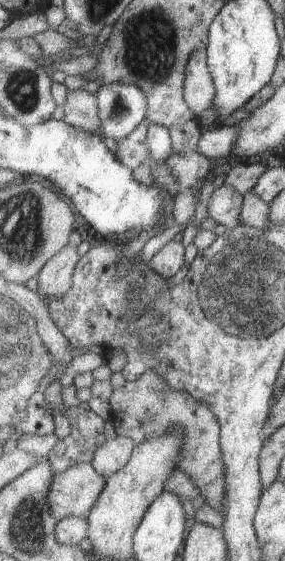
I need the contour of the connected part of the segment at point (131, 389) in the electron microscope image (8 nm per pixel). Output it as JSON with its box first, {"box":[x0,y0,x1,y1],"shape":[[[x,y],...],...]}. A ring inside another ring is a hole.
{"box":[109,371,226,519],"shape":[[[146,371],[138,379],[128,380],[122,387],[112,391],[109,402],[113,413],[114,428],[118,436],[126,436],[137,442],[145,442],[149,439],[156,439],[156,437],[160,439],[170,431],[182,429],[184,431],[184,445],[182,445],[176,469],[188,473],[194,479],[194,483],[198,485],[200,495],[205,497],[205,503],[210,505],[212,509],[220,511],[222,517],[226,519],[226,515],[224,515],[224,507],[226,507],[226,463],[221,447],[221,422],[214,413],[214,409],[208,403],[202,403],[200,399],[190,395],[188,391],[173,389],[166,383],[166,379],[162,379],[162,375],[158,375],[156,371]]]}

